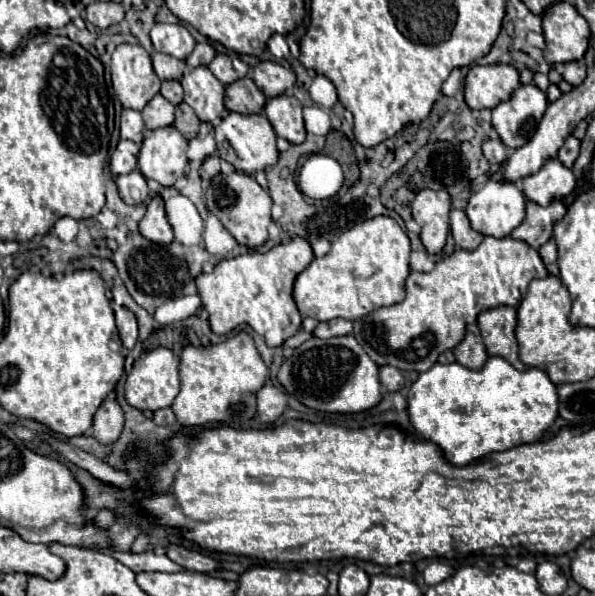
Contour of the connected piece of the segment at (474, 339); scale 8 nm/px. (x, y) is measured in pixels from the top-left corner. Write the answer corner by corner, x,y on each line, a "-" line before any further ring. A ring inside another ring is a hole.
478,325
466,327
466,337
462,339
462,343
458,343
458,347
454,349
454,355
460,365
468,369
482,369
488,355
486,355

